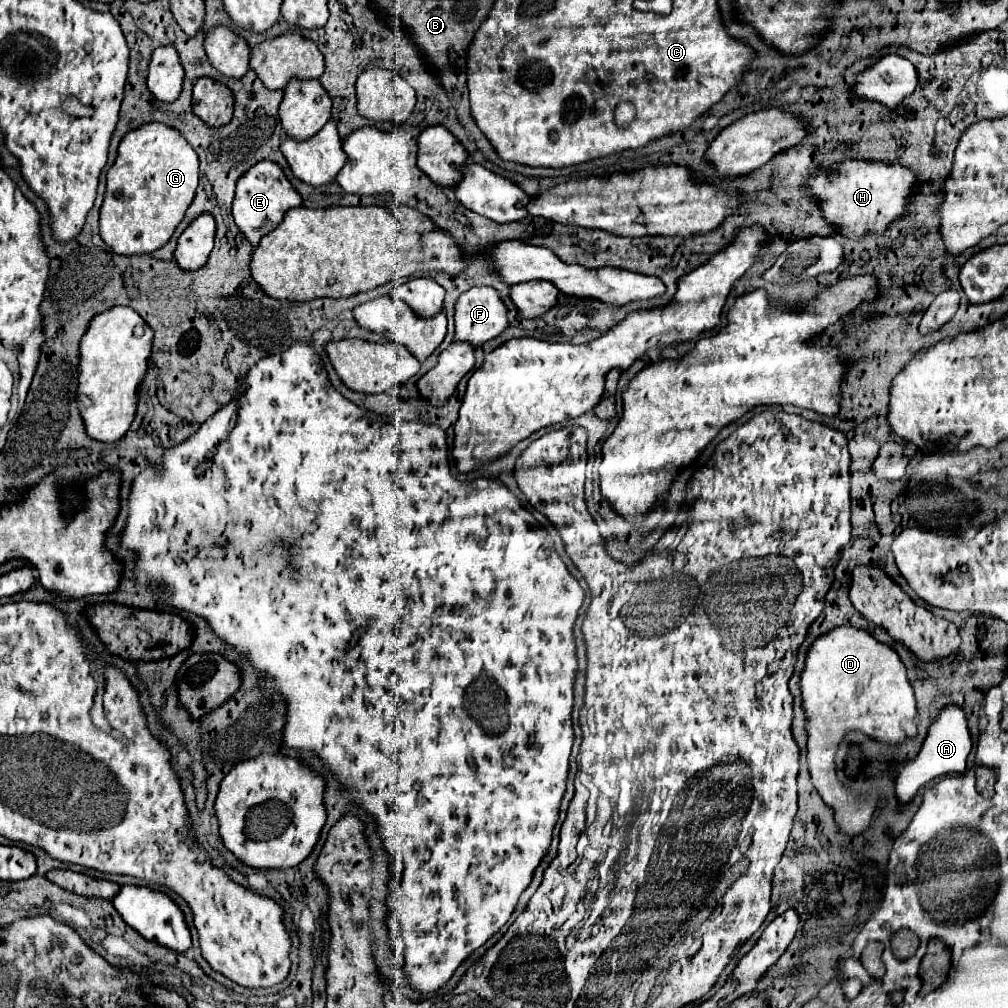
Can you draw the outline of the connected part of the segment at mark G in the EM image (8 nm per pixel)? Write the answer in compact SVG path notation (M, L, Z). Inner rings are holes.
M147 123L129 131L119 143L119 155L107 173L107 191L101 205L101 239L119 255L153 253L163 247L189 209L199 181L199 159L193 147L167 125Z

